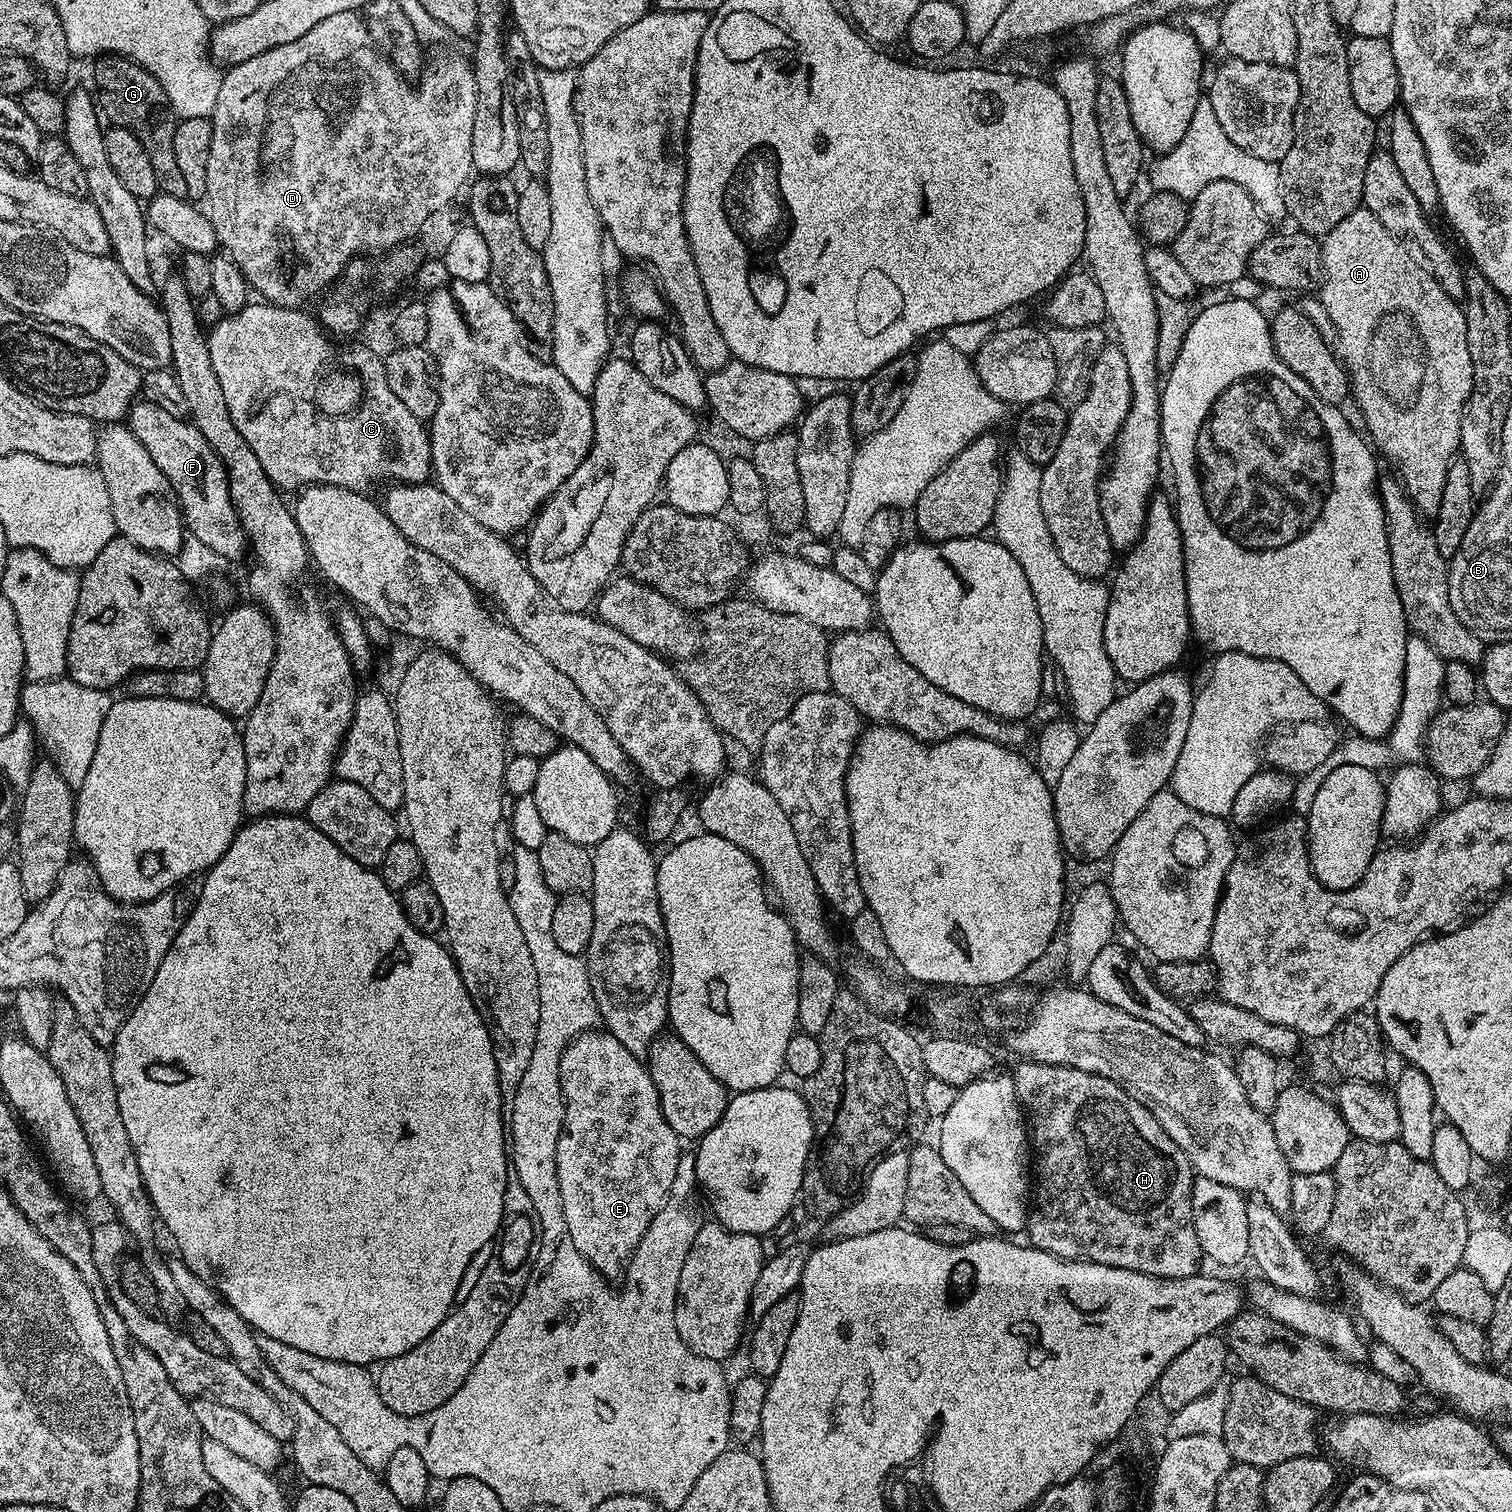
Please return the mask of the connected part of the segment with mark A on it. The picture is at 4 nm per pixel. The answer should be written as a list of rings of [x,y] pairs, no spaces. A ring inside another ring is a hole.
[[[1359,206],[1322,237],[1324,274],[1318,299],[1326,314],[1330,314],[1334,344],[1350,377],[1350,396],[1360,407],[1371,443],[1396,463],[1398,479],[1420,515],[1435,518],[1446,474],[1460,451],[1462,414],[1472,393],[1474,366],[1466,342],[1463,307],[1442,290],[1427,267],[1408,253],[1407,247],[1401,237],[1378,222],[1372,211]]]

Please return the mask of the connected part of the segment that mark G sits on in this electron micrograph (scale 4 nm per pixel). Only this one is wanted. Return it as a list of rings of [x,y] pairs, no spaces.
[[[108,56],[98,63],[96,74],[96,102],[101,115],[113,127],[130,130],[144,145],[153,163],[158,190],[169,196],[181,197],[186,193],[186,182],[174,153],[174,132],[178,118],[169,102],[165,88],[152,74],[127,57]]]

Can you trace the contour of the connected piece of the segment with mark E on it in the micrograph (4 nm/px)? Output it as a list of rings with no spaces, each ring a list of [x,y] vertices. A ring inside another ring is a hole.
[[[606,1030],[584,1032],[572,1039],[562,1054],[560,1081],[564,1095],[564,1125],[558,1138],[556,1169],[566,1230],[570,1230],[570,1238],[574,1238],[574,1250],[578,1250],[591,1267],[593,1264],[601,1277],[620,1278],[654,1214],[658,1214],[671,1194],[682,1155],[682,1140],[670,1130],[670,1122],[666,1122],[662,1114],[658,1090],[645,1061],[630,1054],[630,1050]]]

